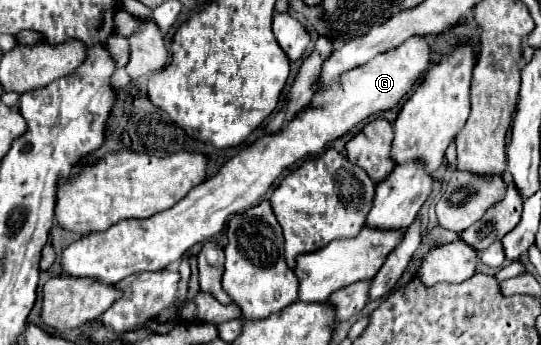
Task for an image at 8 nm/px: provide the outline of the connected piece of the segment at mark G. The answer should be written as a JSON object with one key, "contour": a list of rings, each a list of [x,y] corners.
{"contour":[[[427,36],[427,38],[409,38],[405,40],[401,46],[393,48],[393,50],[387,50],[379,56],[375,56],[371,62],[347,72],[341,76],[341,84],[333,84],[329,88],[323,90],[323,94],[315,94],[313,96],[313,102],[303,108],[291,124],[283,126],[281,132],[275,132],[271,136],[265,136],[257,142],[253,142],[249,148],[241,150],[235,158],[231,158],[229,162],[225,162],[221,166],[221,170],[207,178],[205,182],[201,182],[199,186],[195,186],[181,202],[177,202],[173,208],[165,210],[165,212],[159,212],[159,214],[153,214],[151,218],[145,218],[145,220],[121,220],[117,224],[113,224],[109,230],[103,230],[103,232],[89,232],[85,236],[81,236],[79,240],[75,240],[73,244],[69,244],[65,250],[63,250],[63,256],[61,256],[61,270],[63,274],[67,276],[83,276],[83,278],[93,278],[97,282],[105,282],[105,284],[117,284],[121,282],[123,278],[135,274],[135,272],[143,272],[143,270],[163,270],[167,268],[169,264],[173,264],[175,260],[179,260],[191,246],[199,244],[199,242],[205,242],[205,240],[211,240],[215,238],[223,226],[227,224],[227,220],[237,214],[237,212],[243,212],[243,210],[249,210],[251,206],[259,204],[259,200],[267,194],[267,190],[271,188],[271,184],[279,178],[279,174],[293,166],[299,158],[307,156],[307,154],[319,154],[323,152],[323,148],[333,142],[335,138],[343,136],[345,132],[349,132],[353,126],[357,126],[359,122],[379,114],[379,112],[385,112],[385,110],[391,110],[393,106],[399,104],[399,100],[403,96],[407,96],[415,84],[419,82],[419,78],[429,70],[431,66],[431,44],[433,44],[433,36]]]}

